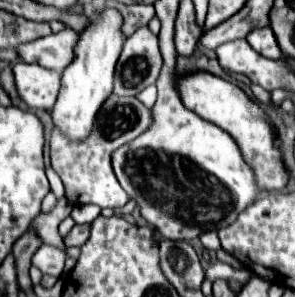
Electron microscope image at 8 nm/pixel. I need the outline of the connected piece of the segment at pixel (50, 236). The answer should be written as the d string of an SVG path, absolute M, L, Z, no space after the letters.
M62 198L62 200L58 200L58 204L56 204L56 208L52 212L38 214L34 218L34 222L32 222L30 228L36 232L36 236L42 240L42 244L50 244L50 246L56 246L56 248L60 248L60 250L66 252L64 240L58 234L58 224L66 216L70 216L70 212L72 212L72 204L66 198Z

